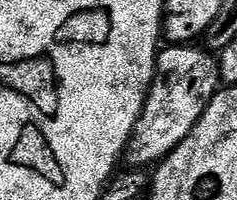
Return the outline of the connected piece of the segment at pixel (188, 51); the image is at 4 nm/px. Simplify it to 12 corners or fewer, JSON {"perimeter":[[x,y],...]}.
{"perimeter":[[204,47],[158,51],[123,160],[145,170],[199,122],[221,84]]}

